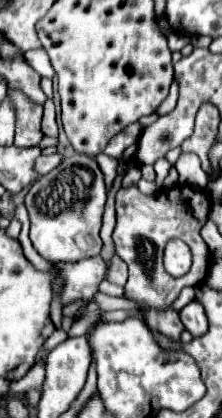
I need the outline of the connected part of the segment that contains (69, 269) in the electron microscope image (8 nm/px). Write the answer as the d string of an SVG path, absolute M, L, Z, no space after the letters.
M100 256L68 264L64 262L52 268L54 272L64 272L64 306L76 300L92 300L106 276L106 264Z

